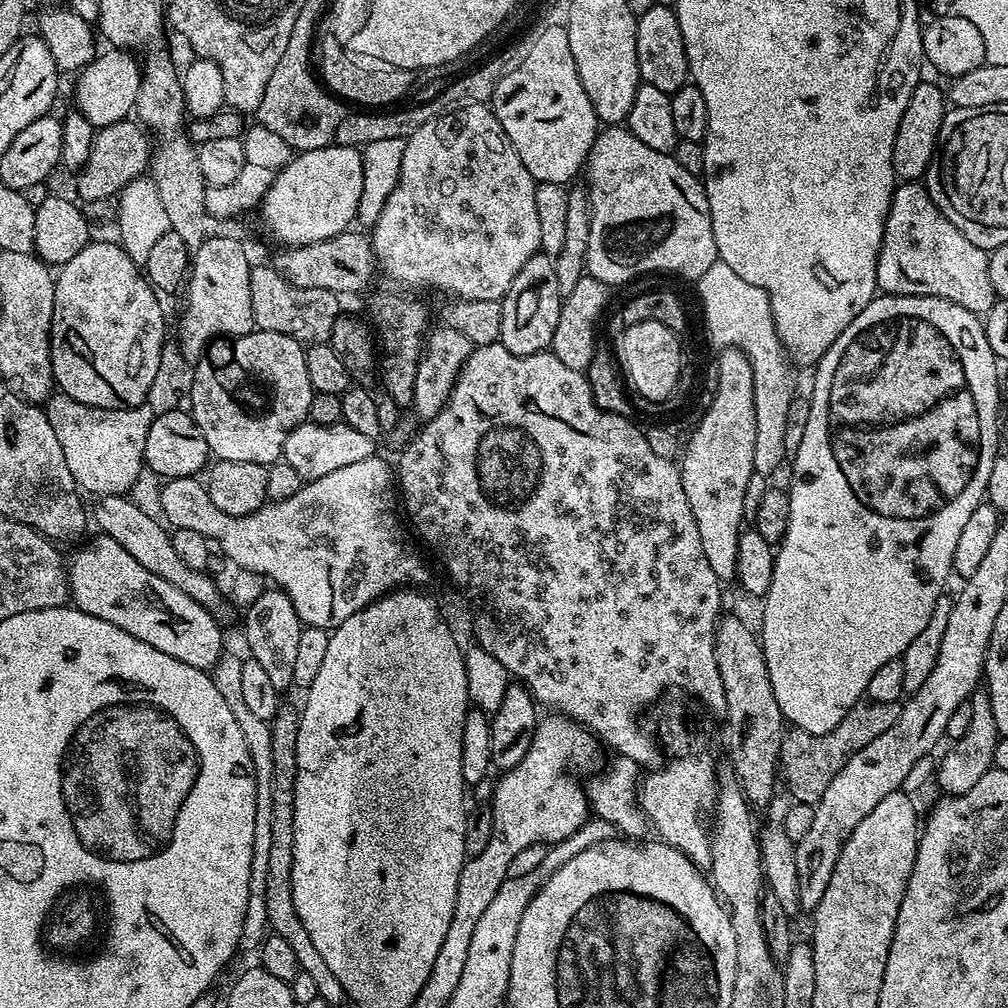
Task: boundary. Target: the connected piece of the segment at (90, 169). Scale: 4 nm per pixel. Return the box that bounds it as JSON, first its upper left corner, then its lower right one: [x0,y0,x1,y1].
[77,121,150,202]

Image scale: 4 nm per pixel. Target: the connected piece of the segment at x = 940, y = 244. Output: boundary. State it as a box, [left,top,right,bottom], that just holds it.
[876,182,998,314]

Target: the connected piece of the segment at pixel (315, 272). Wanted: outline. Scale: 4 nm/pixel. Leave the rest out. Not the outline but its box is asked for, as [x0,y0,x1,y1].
[274,230,378,294]

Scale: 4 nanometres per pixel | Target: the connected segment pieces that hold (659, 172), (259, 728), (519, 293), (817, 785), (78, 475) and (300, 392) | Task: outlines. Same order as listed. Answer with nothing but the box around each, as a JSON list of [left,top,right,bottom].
[[584,126,717,286],[210,655,274,950],[499,254,562,356],[778,698,902,806],[44,392,155,497],[190,330,313,464]]

